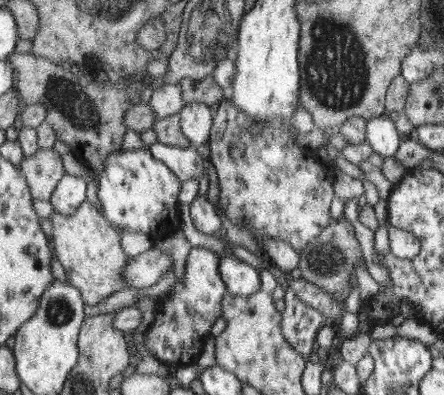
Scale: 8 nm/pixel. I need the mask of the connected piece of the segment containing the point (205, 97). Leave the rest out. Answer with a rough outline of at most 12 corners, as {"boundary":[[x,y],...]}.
{"boundary":[[214,75],[177,83],[184,106],[213,105],[226,96]]}

